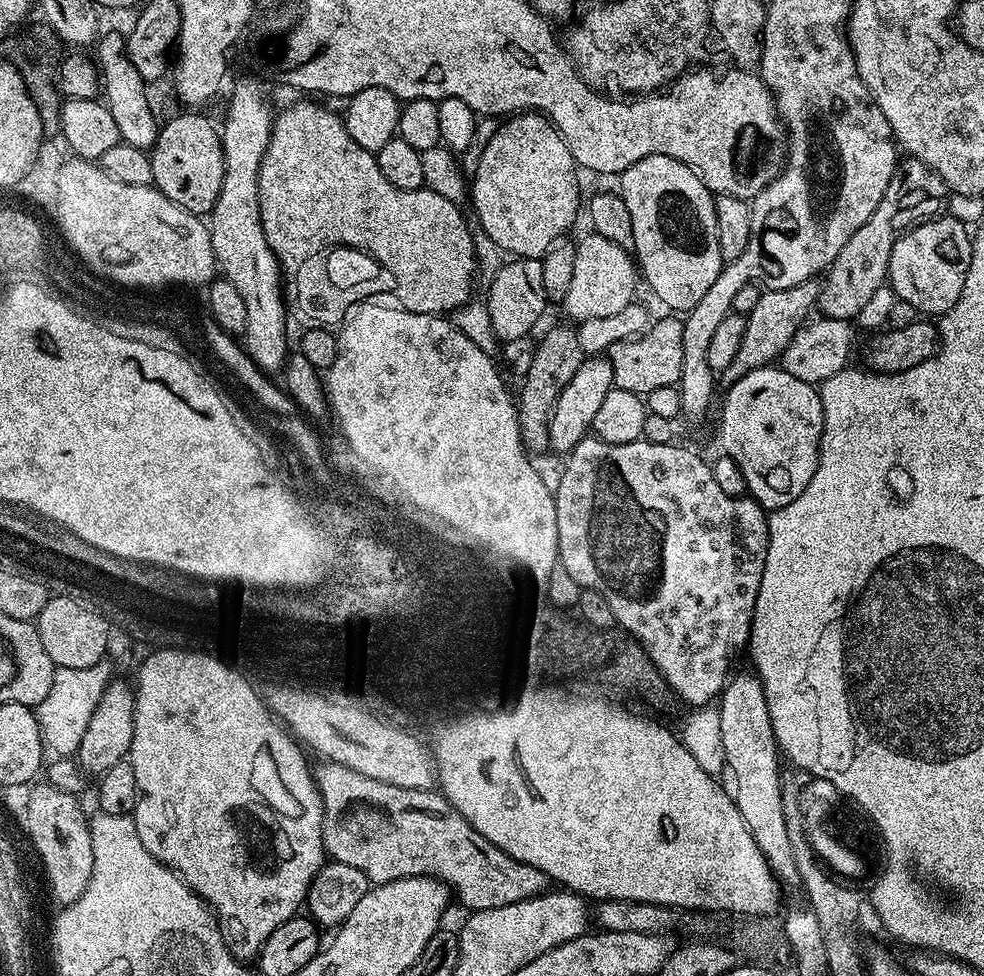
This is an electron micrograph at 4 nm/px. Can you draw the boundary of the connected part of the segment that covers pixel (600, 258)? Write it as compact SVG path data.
M587 235L576 244L574 274L570 290L566 290L566 298L562 301L562 308L572 322L586 318L607 318L609 314L618 314L618 310L626 310L626 306L633 303L636 280L638 284L638 268L629 249L610 242L610 238Z

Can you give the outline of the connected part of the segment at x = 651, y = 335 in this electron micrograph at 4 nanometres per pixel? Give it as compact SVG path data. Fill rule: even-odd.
M668 314L665 320L651 325L647 332L642 332L631 340L614 342L609 346L606 358L614 370L613 385L631 392L646 394L658 390L658 386L679 385L682 374L682 330L683 319Z

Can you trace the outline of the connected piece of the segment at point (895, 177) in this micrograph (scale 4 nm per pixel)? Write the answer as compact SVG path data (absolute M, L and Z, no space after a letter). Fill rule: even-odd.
M904 158L896 165L896 172L890 178L890 186L886 186L886 194L882 202L878 202L878 210L870 214L870 218L842 246L842 250L834 258L834 262L829 264L826 269L826 275L823 277L820 286L820 298L818 308L829 320L847 320L855 321L855 316L871 302L876 296L876 291L880 287L885 287L888 278L888 263L890 262L890 250L894 242L903 236L910 228L915 228L917 224L922 224L926 220L933 219L945 211L944 203L950 199L950 193L946 182L931 168L915 158Z

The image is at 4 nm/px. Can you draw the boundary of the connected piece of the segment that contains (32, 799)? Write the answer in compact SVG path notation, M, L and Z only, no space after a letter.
M47 782L40 783L35 785L37 788L28 796L26 813L30 816L30 824L34 826L38 850L44 852L46 868L43 872L51 873L52 876L50 896L67 906L84 893L90 882L94 866L94 850L88 829L90 820L87 815L84 817L84 812L76 801L79 799L73 793L58 790Z

